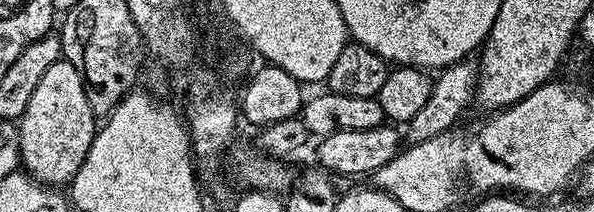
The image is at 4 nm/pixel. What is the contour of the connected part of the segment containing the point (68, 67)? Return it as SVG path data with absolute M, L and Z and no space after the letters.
M57 62L44 72L17 127L21 165L30 177L43 186L62 188L72 181L76 172L80 172L80 164L84 164L84 156L88 156L88 148L92 148L96 119L92 108L88 108L88 96L80 72L76 72L70 62Z

